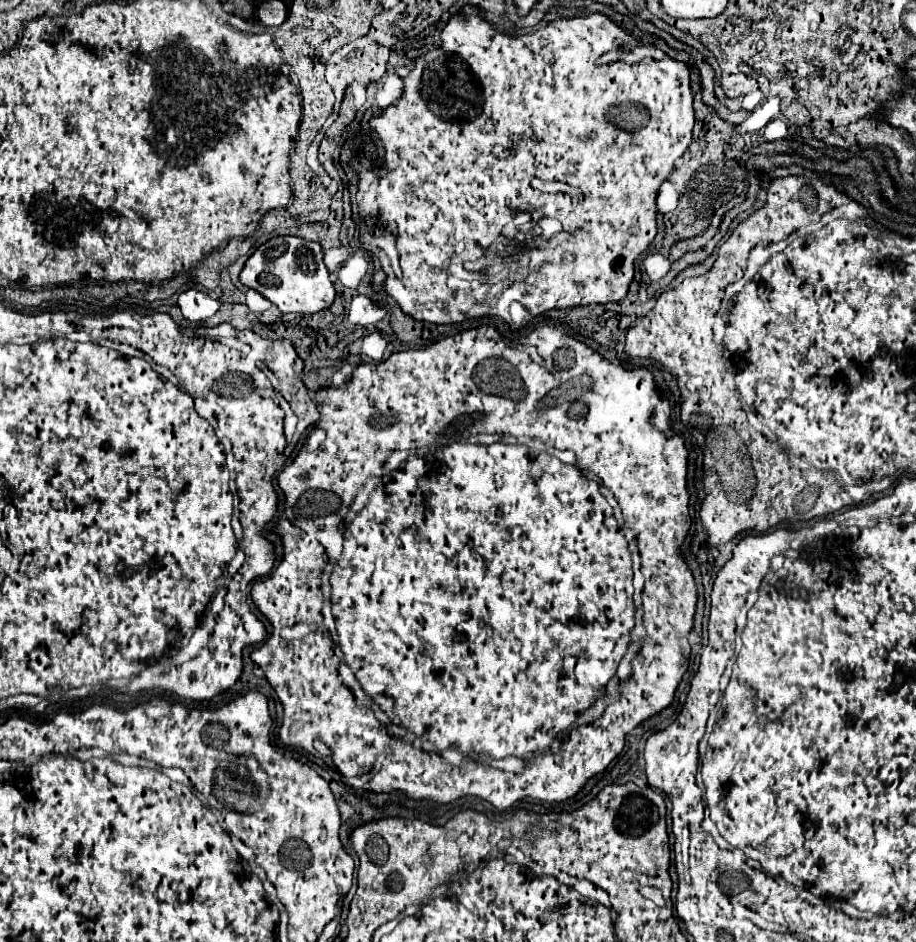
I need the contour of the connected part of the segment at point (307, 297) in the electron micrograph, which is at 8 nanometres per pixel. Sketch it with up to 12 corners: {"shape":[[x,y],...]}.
{"shape":[[274,237],[240,283],[282,313],[318,313],[336,289],[322,245]]}

